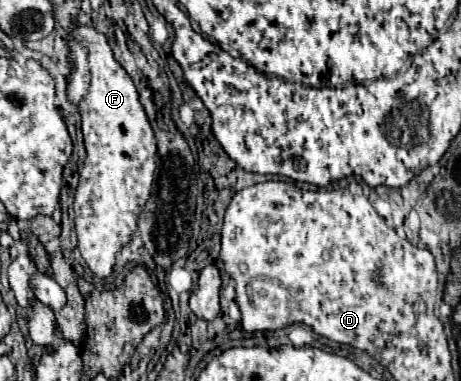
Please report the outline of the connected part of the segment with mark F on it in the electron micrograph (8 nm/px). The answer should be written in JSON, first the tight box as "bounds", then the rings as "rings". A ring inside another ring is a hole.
{"bounds":[68,26,156,278],"rings":[[[78,26],[68,42],[70,46],[70,60],[74,64],[72,76],[68,78],[68,100],[78,106],[82,116],[82,134],[86,144],[86,162],[80,174],[80,184],[76,188],[74,198],[74,216],[76,216],[76,234],[78,234],[78,248],[88,264],[88,268],[98,278],[108,278],[112,274],[116,254],[120,248],[132,242],[136,234],[136,222],[144,204],[150,196],[154,170],[156,170],[156,138],[144,106],[138,100],[136,86],[126,70],[114,60],[112,48],[104,34],[96,32],[92,26]]]}

